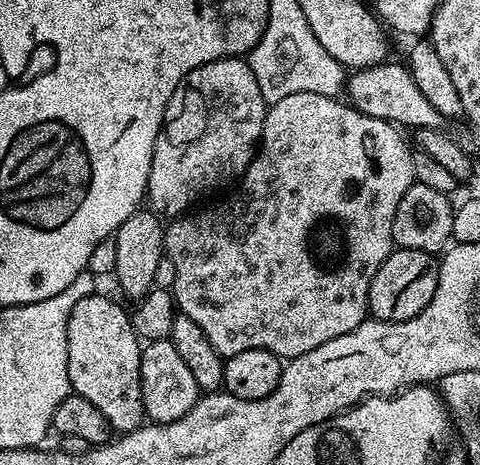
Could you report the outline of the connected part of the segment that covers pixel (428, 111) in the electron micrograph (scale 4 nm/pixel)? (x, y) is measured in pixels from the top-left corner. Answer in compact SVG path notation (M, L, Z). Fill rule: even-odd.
M386 60L378 66L364 66L362 70L352 71L347 78L347 94L348 90L348 101L356 110L367 116L375 116L379 120L392 122L398 128L406 128L405 126L437 128L442 125L441 114L435 110L431 100L427 100L427 96L419 92L408 65L401 63L400 66L397 62Z

